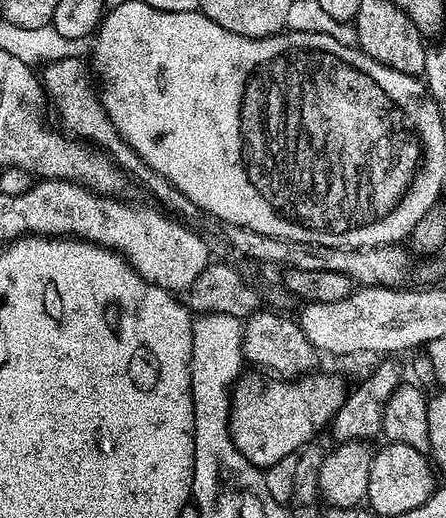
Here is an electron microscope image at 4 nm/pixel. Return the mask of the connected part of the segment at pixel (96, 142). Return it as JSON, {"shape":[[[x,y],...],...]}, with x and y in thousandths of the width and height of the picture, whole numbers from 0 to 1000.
{"shape":[[[177,112],[135,114],[130,120],[114,120],[99,127],[96,170],[117,208],[121,203],[128,208],[130,222],[137,224],[139,237],[135,236],[135,239],[157,259],[170,261],[175,266],[188,268],[215,286],[242,295],[291,344],[309,342],[343,371],[343,380],[354,388],[354,392],[350,390],[354,398],[372,396],[372,400],[361,400],[372,405],[383,403],[397,411],[435,409],[437,398],[428,392],[428,384],[419,384],[419,376],[404,373],[381,349],[365,346],[365,338],[357,338],[339,322],[330,322],[330,315],[321,315],[314,299],[258,253],[249,230],[233,207],[226,205],[226,193],[211,162],[204,158],[204,145],[188,116]]]}

